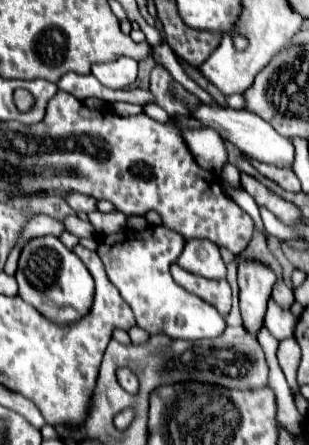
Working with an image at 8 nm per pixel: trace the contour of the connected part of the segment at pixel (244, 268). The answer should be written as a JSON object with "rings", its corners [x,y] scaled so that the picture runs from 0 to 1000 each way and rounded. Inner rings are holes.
{"rings":[[[790,582],[770,596],[770,640],[777,640],[777,699],[790,735],[828,753],[854,726],[861,681],[874,672],[880,645],[893,636],[887,609],[848,587]]]}

